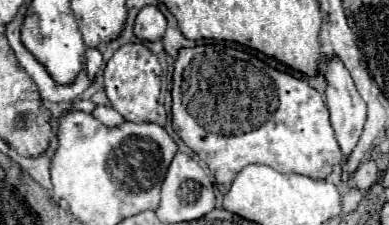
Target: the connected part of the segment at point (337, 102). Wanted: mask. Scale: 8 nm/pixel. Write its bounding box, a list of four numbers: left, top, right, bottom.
[327,58,365,160]

